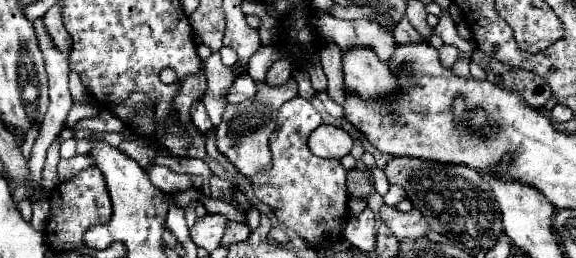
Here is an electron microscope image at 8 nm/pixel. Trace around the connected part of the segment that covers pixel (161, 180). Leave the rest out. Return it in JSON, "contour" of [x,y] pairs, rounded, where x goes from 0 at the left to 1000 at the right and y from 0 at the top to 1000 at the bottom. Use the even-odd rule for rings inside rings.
{"contour":[[[259,643],[252,651],[255,682],[266,698],[269,721],[276,721],[280,736],[286,736],[290,752],[304,752],[311,736],[325,736],[332,729],[332,674],[311,674],[311,667],[300,667],[286,643]]]}

